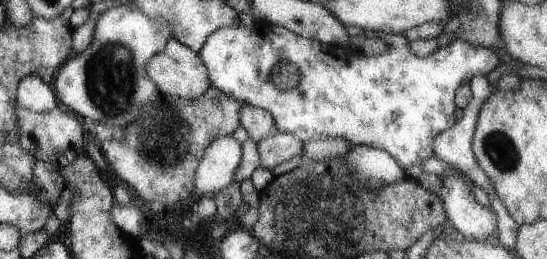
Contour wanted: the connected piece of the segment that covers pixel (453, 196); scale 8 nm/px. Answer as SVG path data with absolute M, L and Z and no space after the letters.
M461 172L460 175L440 176L443 180L441 189L442 206L446 219L463 237L485 242L495 240L497 216L490 206L479 204L473 196L473 183Z

